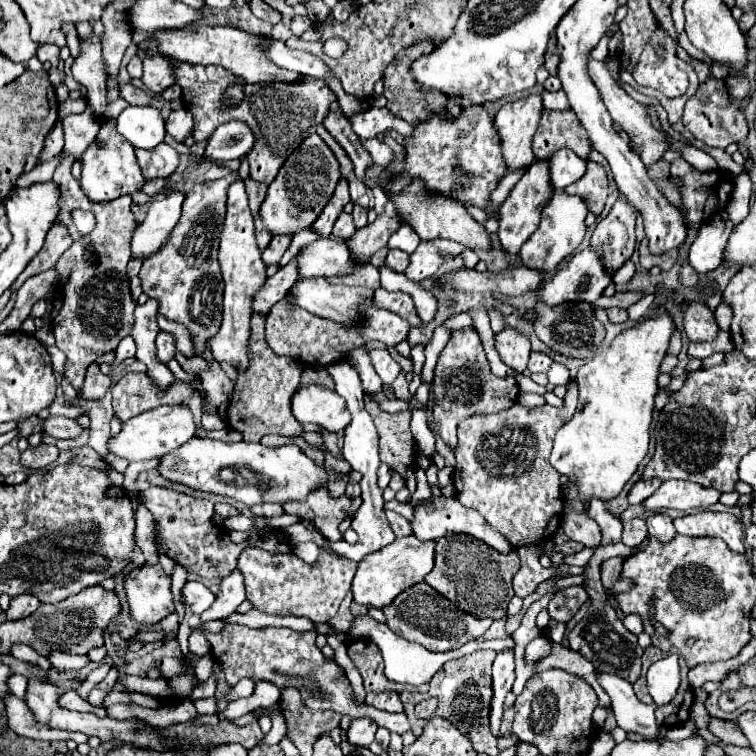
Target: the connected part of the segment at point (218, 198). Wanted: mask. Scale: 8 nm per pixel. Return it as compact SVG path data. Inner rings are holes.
M232 171L228 177L222 177L218 181L200 183L190 193L186 193L186 199L182 205L182 217L172 229L166 245L158 253L148 257L140 271L144 293L160 301L160 313L166 319L182 323L190 331L190 335L194 337L192 341L194 341L196 355L204 353L208 341L218 333L222 323L222 273L218 267L218 243L220 243L220 231L226 215L226 191L234 181L240 181L238 171Z

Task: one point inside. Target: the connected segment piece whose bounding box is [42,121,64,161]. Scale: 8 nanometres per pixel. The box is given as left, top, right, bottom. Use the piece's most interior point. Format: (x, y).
(54, 142)

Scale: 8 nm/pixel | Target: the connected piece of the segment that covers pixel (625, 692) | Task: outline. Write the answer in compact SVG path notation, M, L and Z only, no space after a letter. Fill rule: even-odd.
M598 673L598 679L612 699L618 727L642 735L646 741L664 741L664 737L660 735L660 725L654 717L654 705L642 703L636 697L630 681L608 673Z

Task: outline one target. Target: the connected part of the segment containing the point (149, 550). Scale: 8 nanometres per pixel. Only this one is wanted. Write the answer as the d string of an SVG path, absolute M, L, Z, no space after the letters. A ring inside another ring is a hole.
M138 505L138 511L136 511L136 541L146 557L148 563L158 563L158 555L156 555L156 547L152 545L152 513L146 511L144 505Z

